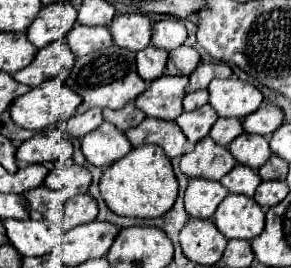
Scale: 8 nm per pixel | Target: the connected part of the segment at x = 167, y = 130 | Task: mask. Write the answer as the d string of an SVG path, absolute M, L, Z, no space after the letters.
M144 118L142 124L126 130L126 138L132 142L134 148L142 144L160 144L168 158L182 156L186 152L184 146L188 144L184 132L178 128L176 122L160 118Z

